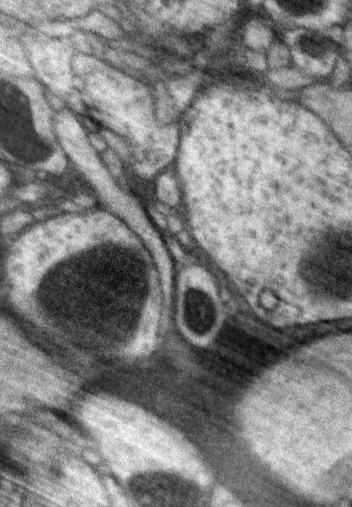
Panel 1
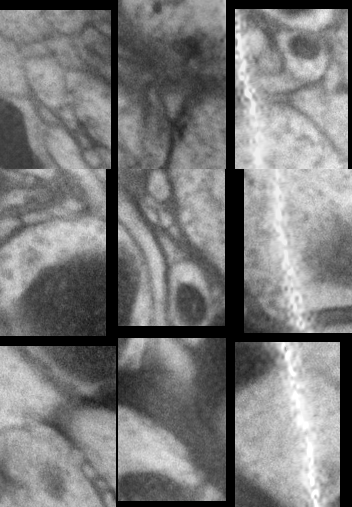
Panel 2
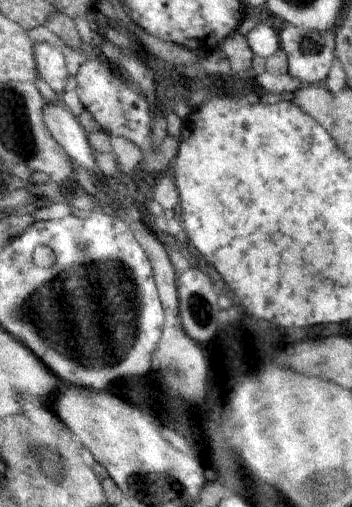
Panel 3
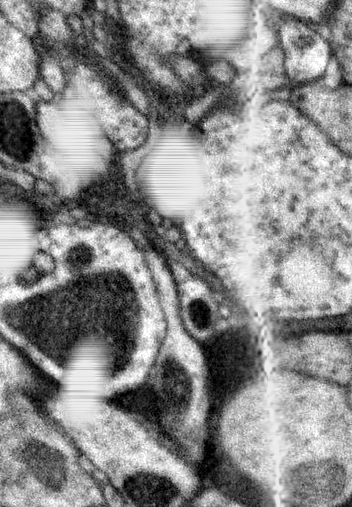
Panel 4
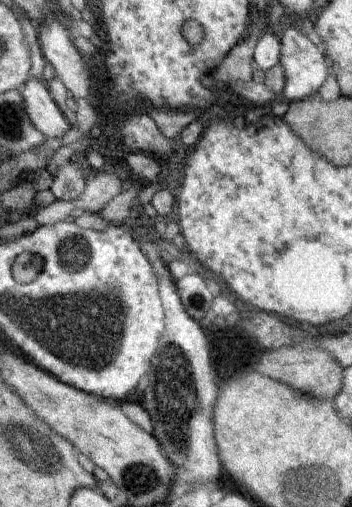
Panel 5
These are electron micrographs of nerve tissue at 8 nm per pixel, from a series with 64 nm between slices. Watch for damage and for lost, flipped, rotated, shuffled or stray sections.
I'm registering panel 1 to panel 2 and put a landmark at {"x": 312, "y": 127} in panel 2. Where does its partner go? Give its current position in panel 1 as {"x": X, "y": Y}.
{"x": 318, "y": 125}

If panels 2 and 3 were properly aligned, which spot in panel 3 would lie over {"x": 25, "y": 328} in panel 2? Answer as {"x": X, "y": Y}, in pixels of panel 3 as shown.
{"x": 36, "y": 324}

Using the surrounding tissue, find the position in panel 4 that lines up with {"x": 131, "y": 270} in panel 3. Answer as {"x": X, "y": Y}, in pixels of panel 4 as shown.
{"x": 132, "y": 276}

